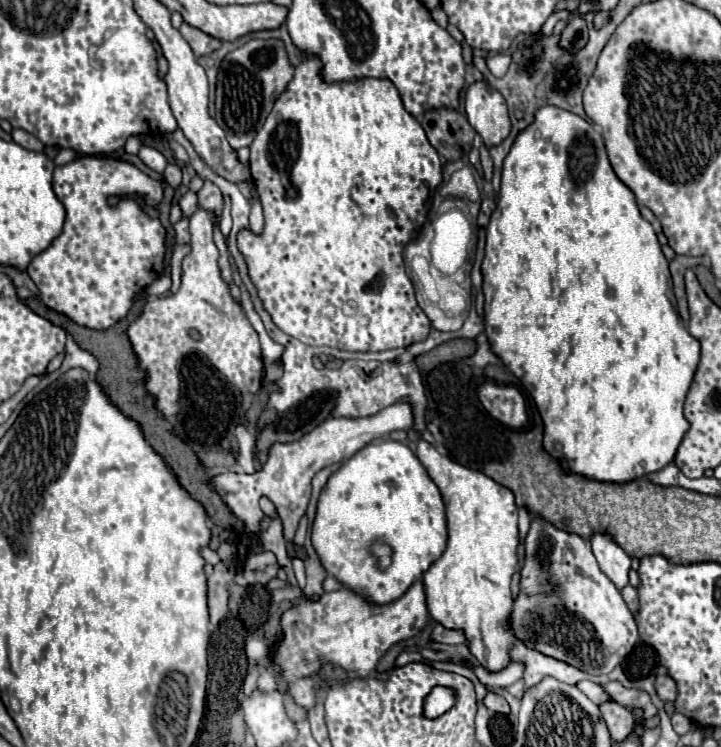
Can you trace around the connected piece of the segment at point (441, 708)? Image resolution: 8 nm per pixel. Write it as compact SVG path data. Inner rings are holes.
M437 686L431 690L431 694L425 700L425 716L429 718L437 718L443 712L447 712L451 706L455 704L455 694L449 688Z

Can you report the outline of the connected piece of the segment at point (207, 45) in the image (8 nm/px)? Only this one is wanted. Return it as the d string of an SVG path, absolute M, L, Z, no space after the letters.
M187 22L181 24L179 32L181 32L181 36L189 42L189 46L193 48L193 54L195 54L197 58L199 58L199 56L205 56L205 54L211 54L213 50L217 50L217 48L221 46L221 40L217 40L217 38L205 34L205 32L201 32L199 28L189 26Z

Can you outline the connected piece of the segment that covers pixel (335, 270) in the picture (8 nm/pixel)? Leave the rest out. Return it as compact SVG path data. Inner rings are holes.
M309 58L301 62L295 68L295 74L287 88L277 98L271 114L267 116L261 132L253 138L253 148L249 158L251 176L259 194L259 200L263 204L265 214L265 230L261 236L255 236L251 230L243 230L237 236L239 250L247 258L249 276L259 288L259 296L269 310L273 322L277 328L281 328L285 334L311 344L311 346L333 346L339 350L349 352L377 352L377 350L391 350L391 348L405 348L413 342L423 342L429 336L431 322L425 316L425 312L419 308L415 300L415 290L411 280L405 274L403 266L403 248L411 240L411 234L425 222L429 212L429 194L435 192L435 188L441 184L441 170L443 164L439 160L437 150L429 144L425 130L417 122L415 116L411 116L401 102L401 96L395 88L395 84L387 78L359 78L351 82L325 82L321 78L321 60Z

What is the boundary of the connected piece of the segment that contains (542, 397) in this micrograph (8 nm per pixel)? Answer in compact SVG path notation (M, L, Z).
M541 106L535 112L535 120L517 134L509 154L503 160L501 190L497 208L493 210L487 226L487 244L481 272L487 338L493 346L493 352L521 380L523 388L535 400L545 424L545 450L551 456L557 456L565 468L605 482L635 480L669 464L677 452L677 444L681 444L685 432L689 430L689 422L683 416L683 404L699 364L699 342L693 340L693 336L687 332L687 326L677 312L669 262L661 252L657 234L653 226L641 216L635 194L613 172L607 160L601 128L597 124L557 106Z

